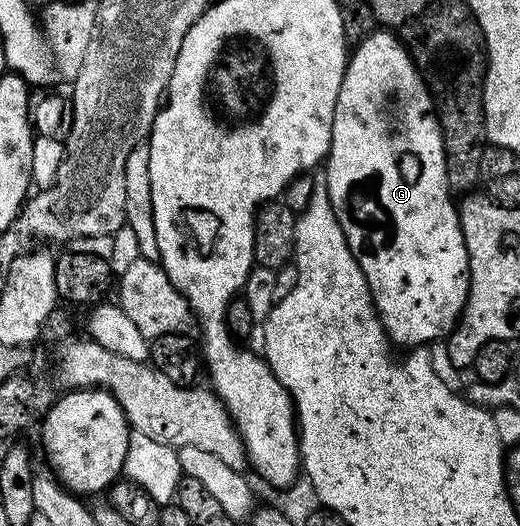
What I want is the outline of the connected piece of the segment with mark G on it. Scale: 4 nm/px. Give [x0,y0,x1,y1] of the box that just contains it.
[323,29,469,349]

